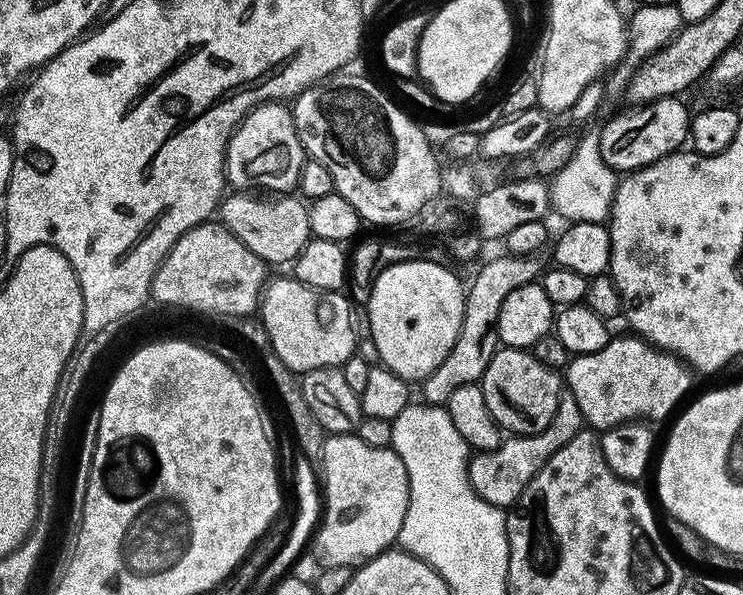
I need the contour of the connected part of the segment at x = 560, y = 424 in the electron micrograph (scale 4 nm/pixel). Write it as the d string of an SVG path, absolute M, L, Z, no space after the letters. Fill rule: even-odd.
M571 394L561 395L558 410L546 430L530 436L505 437L494 452L475 453L469 459L468 478L475 493L494 507L511 509L524 493L524 487L538 474L540 467L584 427L584 415L582 410L578 410L576 399Z

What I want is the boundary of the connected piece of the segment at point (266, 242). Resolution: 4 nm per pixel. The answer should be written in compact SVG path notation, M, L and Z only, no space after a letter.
M276 194L271 197L273 200L259 200L254 195L225 195L218 209L219 222L232 231L234 238L241 240L254 255L264 260L266 265L291 265L300 257L308 241L313 239L308 217L309 205L296 194Z

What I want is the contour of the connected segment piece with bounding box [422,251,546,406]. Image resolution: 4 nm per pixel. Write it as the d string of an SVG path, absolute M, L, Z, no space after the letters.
M539 251L525 256L503 255L496 256L489 264L482 265L480 273L473 278L472 285L467 285L460 333L442 366L438 366L434 374L422 381L423 403L433 406L447 405L450 394L454 394L458 386L479 381L498 347L494 329L498 322L498 310L502 310L502 302L506 302L506 298L513 290L518 290L518 286L537 283L545 271L546 263L544 264L543 255Z

